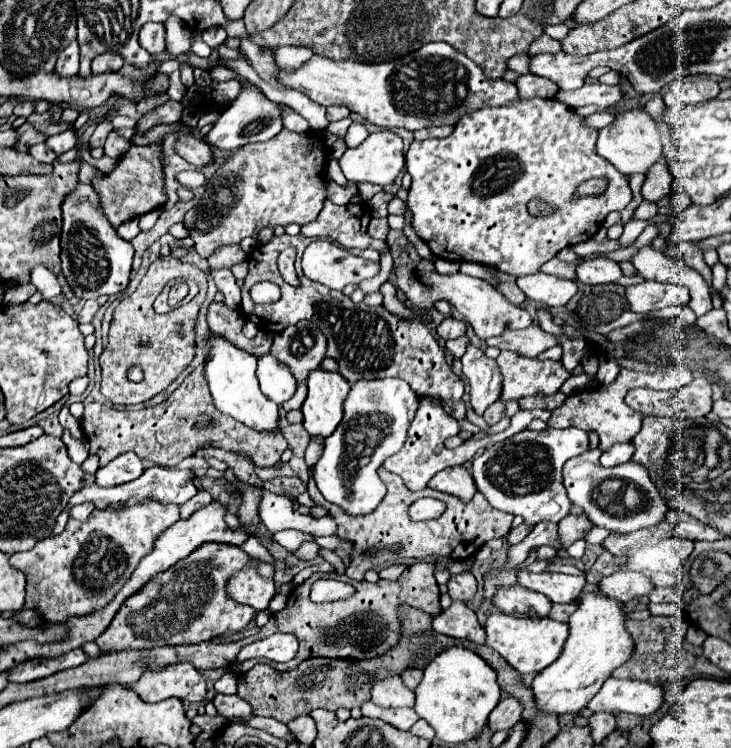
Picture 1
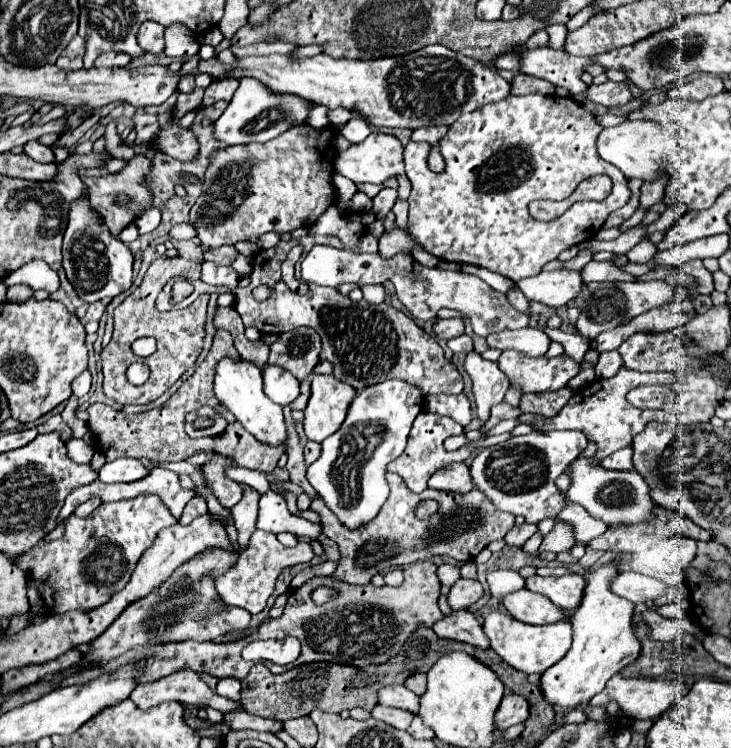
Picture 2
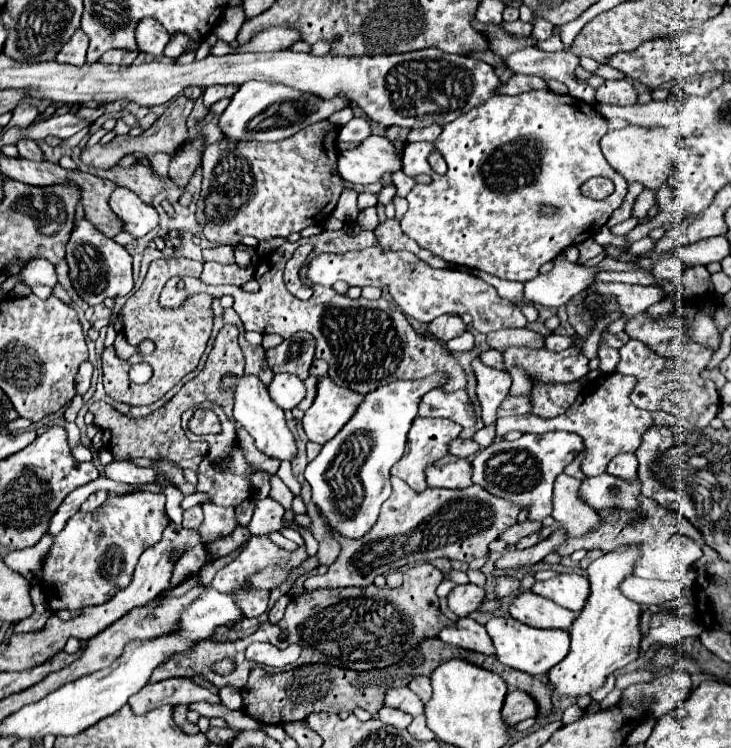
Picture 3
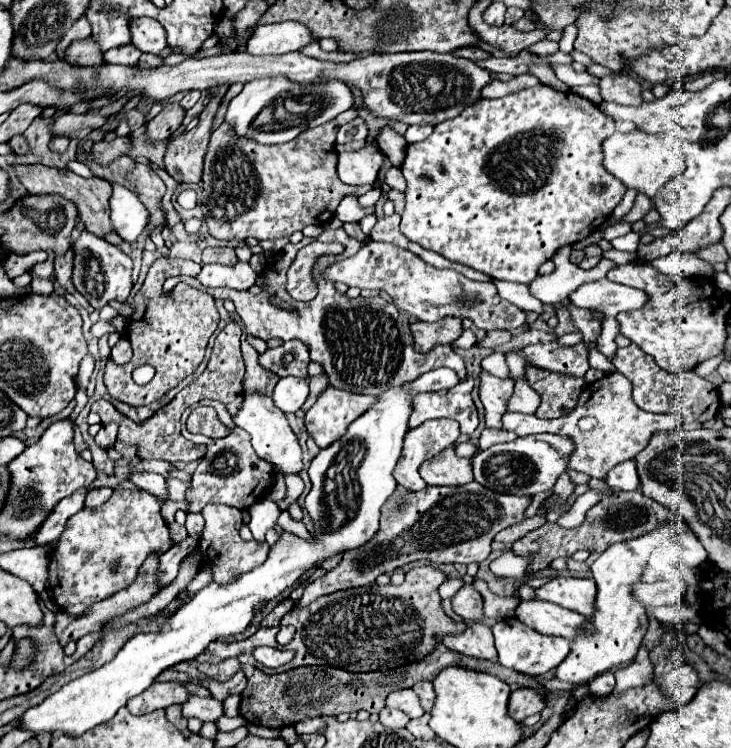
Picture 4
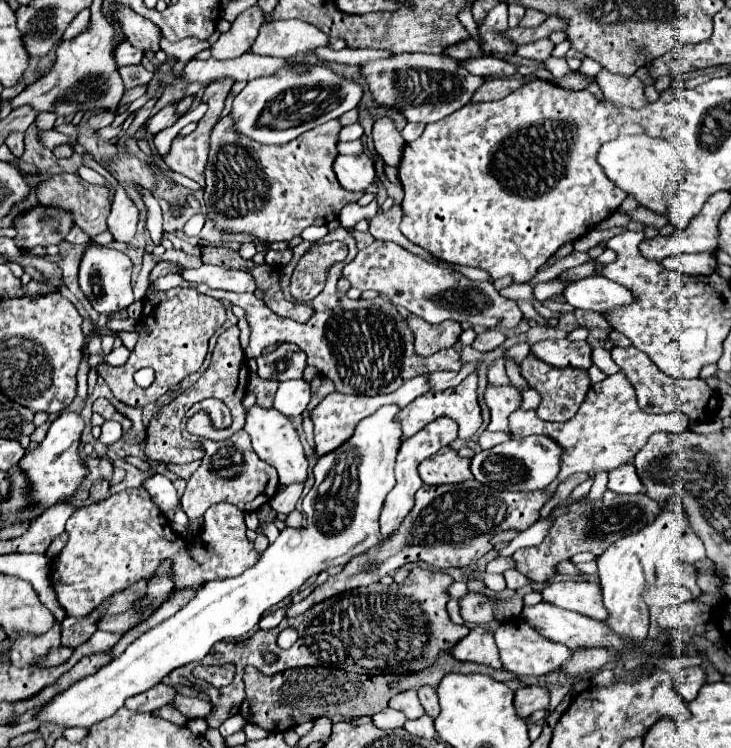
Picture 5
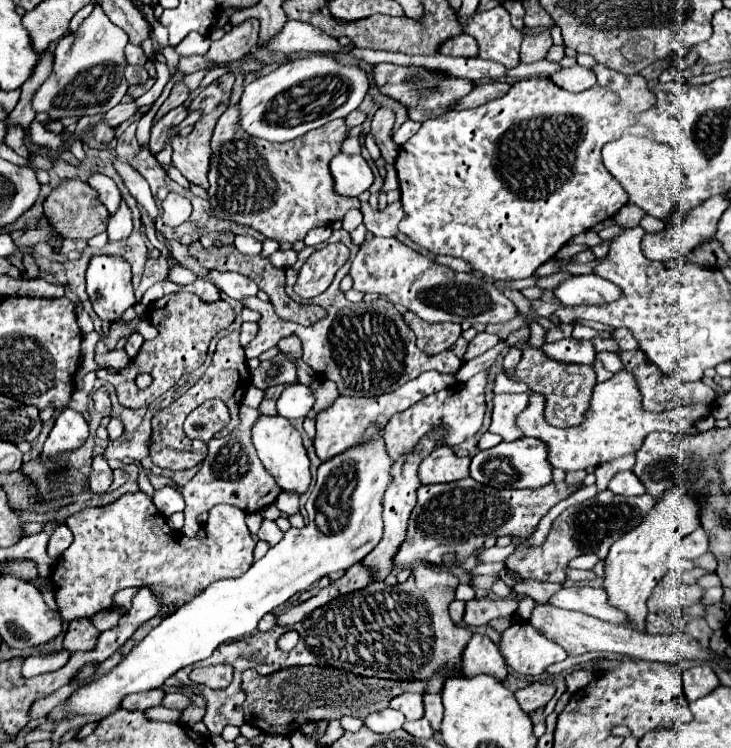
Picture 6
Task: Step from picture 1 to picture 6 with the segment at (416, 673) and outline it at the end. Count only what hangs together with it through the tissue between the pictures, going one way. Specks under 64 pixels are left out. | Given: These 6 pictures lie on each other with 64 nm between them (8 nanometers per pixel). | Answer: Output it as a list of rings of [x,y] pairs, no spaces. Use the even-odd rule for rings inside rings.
[[[424,692],[422,694],[422,702],[424,702],[424,708],[426,708],[426,718],[430,720],[434,732],[438,732],[438,726],[440,726],[440,720],[442,720],[442,702],[440,702],[440,694],[430,694],[430,692]]]

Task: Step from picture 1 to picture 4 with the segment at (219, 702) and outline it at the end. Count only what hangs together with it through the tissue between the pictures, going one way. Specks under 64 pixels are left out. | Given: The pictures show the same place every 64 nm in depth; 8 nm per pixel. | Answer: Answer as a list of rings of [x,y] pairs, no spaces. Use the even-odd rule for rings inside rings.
[[[154,682],[142,694],[128,700],[126,708],[132,714],[154,712],[156,708],[168,708],[172,704],[184,704],[192,694],[180,682]]]

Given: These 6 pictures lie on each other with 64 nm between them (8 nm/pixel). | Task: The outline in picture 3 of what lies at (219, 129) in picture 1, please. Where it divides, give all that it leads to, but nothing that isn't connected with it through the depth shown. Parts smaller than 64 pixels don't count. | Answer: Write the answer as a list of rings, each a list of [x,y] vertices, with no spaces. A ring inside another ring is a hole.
[[[246,82],[240,86],[240,90],[232,96],[228,108],[220,116],[218,128],[222,130],[224,138],[232,142],[242,142],[242,140],[258,140],[258,142],[276,142],[292,136],[294,132],[326,120],[332,112],[344,108],[346,102],[336,98],[336,100],[320,100],[318,96],[304,96],[302,92],[296,92],[292,88],[284,86],[274,86],[274,84],[260,84],[260,82]]]

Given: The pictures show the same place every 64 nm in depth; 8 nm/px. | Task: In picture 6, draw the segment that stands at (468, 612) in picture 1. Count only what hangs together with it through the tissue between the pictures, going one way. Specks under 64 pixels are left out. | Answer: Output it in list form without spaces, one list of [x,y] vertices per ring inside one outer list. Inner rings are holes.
[[[472,634],[466,648],[462,650],[460,664],[464,676],[468,678],[476,674],[492,674],[498,680],[504,680],[508,676],[506,662],[498,646],[486,634]]]

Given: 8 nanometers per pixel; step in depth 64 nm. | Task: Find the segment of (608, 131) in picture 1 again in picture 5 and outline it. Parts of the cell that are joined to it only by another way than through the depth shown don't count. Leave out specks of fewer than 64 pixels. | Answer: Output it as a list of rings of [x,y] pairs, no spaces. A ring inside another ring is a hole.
[[[646,134],[618,136],[606,144],[602,144],[598,162],[616,186],[624,192],[632,194],[640,206],[646,206],[658,214],[666,212],[666,200],[662,200],[664,190],[670,182],[680,182],[684,178],[684,164],[674,154],[672,146],[664,138],[650,138]]]

